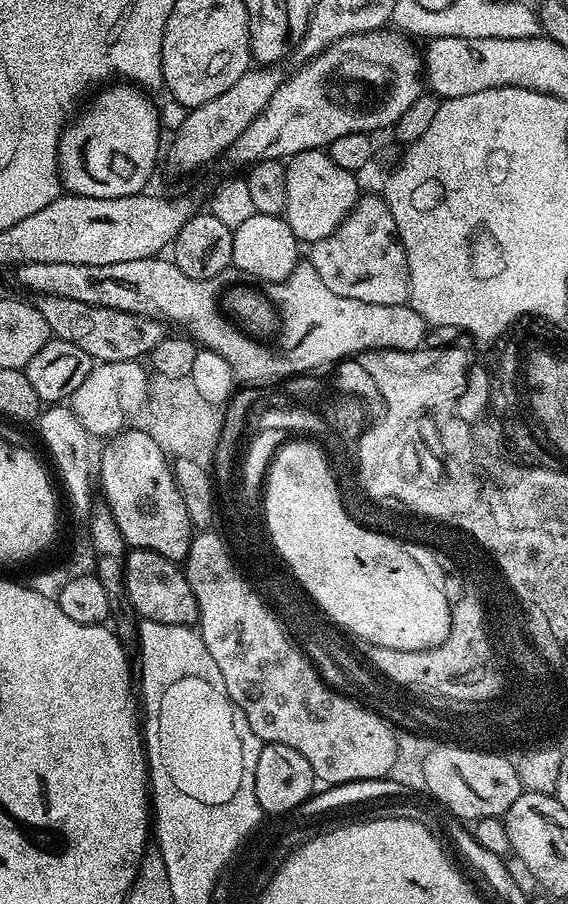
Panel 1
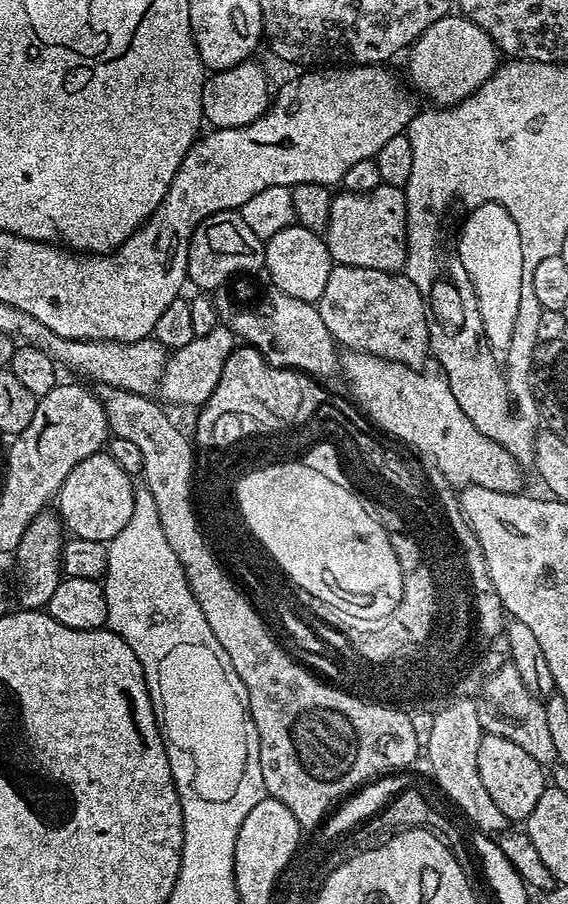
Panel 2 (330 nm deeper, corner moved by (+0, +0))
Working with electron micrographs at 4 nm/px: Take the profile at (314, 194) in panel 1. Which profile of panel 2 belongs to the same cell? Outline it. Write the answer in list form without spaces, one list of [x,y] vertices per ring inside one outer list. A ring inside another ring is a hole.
[[[380,183],[366,194],[337,191],[332,198],[328,227],[322,233],[333,265],[366,266],[400,272],[406,262],[406,198],[403,188]]]

